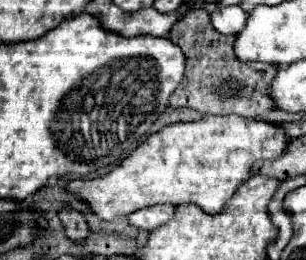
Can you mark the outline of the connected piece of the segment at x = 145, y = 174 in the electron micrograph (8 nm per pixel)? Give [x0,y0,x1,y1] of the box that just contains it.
[68,116,290,220]

